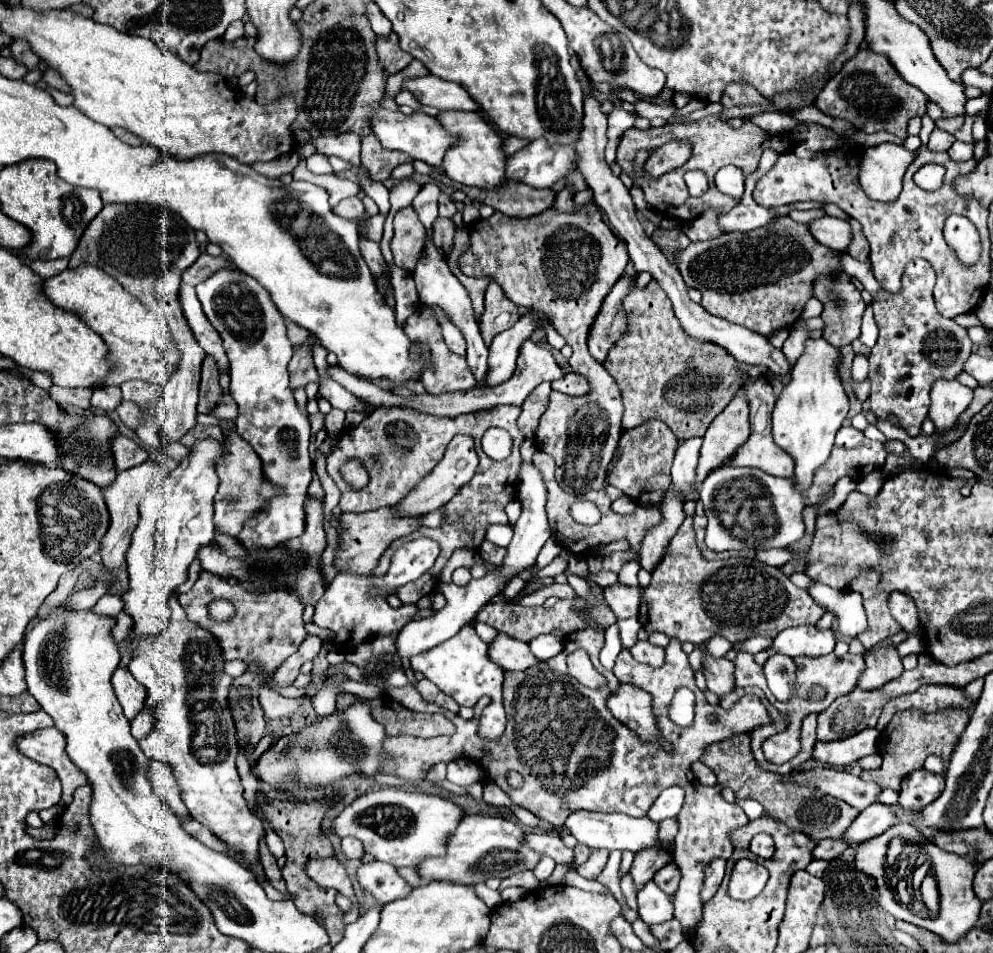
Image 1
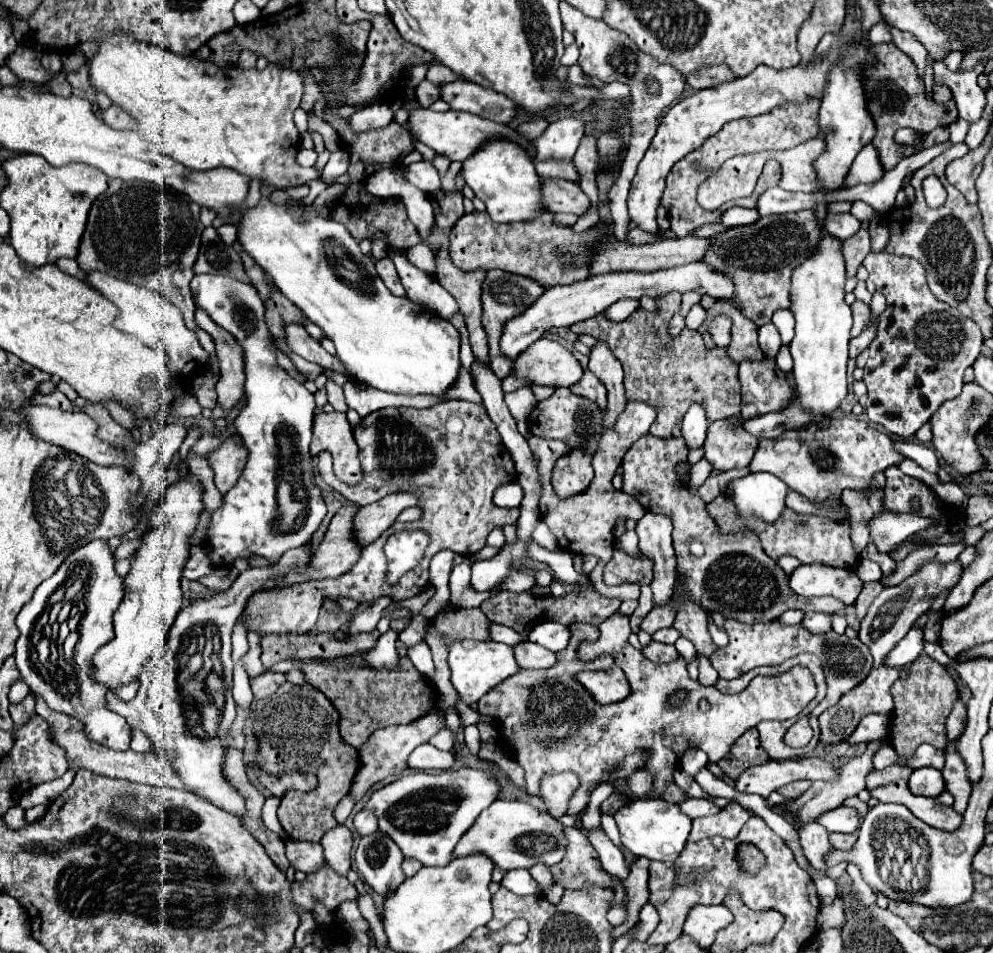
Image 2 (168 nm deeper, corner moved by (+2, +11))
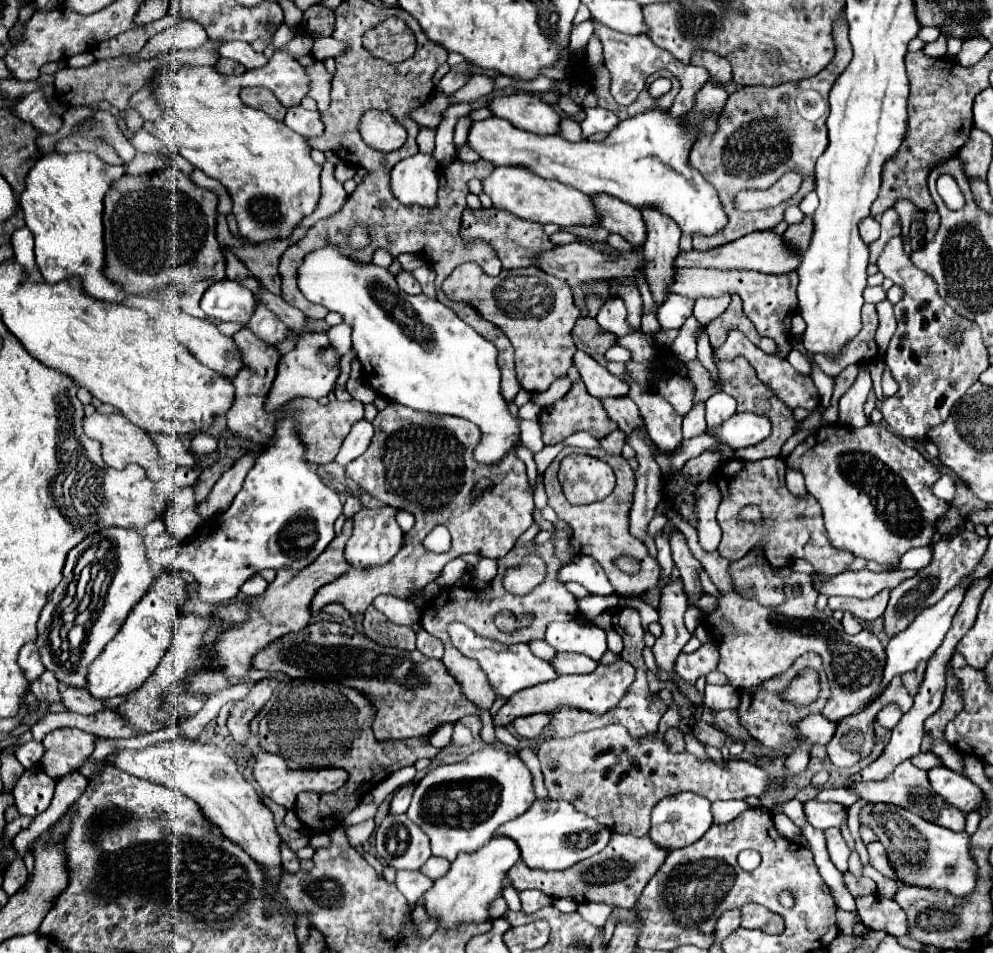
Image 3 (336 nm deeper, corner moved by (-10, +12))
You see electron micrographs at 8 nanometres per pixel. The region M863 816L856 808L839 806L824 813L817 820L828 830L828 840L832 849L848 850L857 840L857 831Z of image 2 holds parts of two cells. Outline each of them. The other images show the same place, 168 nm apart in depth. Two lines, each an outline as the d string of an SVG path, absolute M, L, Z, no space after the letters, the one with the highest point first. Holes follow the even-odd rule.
M839 806L830 812L824 813L817 820L828 833L857 833L863 816L856 808Z
M828 833L828 840L832 849L848 850L854 846L857 840L857 833Z

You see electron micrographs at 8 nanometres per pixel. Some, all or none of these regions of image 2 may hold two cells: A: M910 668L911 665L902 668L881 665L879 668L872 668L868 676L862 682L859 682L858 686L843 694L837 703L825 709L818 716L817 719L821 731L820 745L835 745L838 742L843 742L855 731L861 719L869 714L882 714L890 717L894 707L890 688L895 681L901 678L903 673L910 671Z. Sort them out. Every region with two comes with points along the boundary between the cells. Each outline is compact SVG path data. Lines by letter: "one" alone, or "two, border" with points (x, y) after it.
A: one

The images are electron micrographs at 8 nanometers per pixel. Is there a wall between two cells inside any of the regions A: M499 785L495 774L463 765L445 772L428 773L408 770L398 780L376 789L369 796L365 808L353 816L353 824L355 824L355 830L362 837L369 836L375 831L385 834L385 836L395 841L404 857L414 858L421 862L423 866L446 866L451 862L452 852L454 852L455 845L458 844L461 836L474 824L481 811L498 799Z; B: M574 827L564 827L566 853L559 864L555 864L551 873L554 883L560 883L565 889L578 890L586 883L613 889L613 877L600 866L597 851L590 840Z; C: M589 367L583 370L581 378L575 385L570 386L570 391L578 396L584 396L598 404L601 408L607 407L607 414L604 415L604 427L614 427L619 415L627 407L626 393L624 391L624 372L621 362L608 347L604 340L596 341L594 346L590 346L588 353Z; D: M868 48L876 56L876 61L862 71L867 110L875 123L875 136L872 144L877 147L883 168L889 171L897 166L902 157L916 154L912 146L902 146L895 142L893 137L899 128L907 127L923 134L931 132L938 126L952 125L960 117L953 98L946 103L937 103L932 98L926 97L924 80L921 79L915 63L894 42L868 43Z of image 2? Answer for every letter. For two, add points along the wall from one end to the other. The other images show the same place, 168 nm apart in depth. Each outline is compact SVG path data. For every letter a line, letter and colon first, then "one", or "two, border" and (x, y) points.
A: two, border (364, 809), (369, 809), (374, 814), (378, 830)
B: one
C: two, border (588, 367), (603, 384), (606, 391), (607, 406)
D: one

